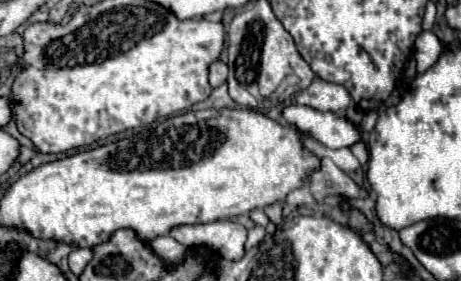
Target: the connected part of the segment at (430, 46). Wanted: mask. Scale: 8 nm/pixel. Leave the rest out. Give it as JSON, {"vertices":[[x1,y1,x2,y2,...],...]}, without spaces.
{"vertices":[[422,31,416,37,416,73,424,73,428,67,432,67,432,63,436,63,436,59,442,53,442,45,438,41,438,37,432,31]]}

